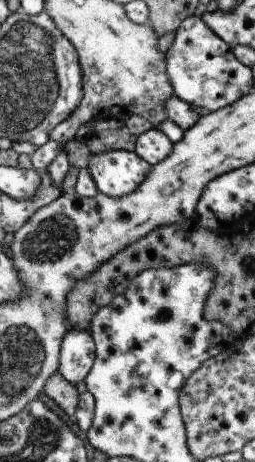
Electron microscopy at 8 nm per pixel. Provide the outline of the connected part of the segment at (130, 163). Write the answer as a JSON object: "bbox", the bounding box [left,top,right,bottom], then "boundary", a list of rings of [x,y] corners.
{"bbox":[87,150,152,198],"boundary":[[[104,150],[91,154],[87,168],[95,181],[99,193],[119,198],[138,189],[138,186],[142,184],[152,169],[152,165],[139,158],[134,150]]]}

